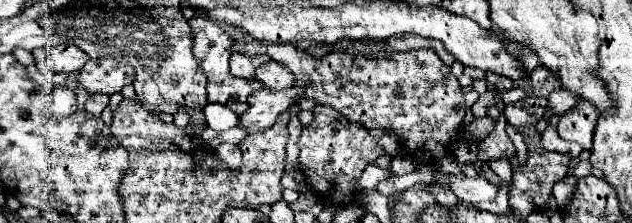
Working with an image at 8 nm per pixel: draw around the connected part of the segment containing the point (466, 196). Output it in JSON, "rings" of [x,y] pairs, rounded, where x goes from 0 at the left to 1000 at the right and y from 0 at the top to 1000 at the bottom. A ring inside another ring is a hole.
{"rings":[[[717,798],[714,807],[714,852],[736,906],[761,906],[761,897],[783,897],[790,834],[777,825],[767,798]]]}

